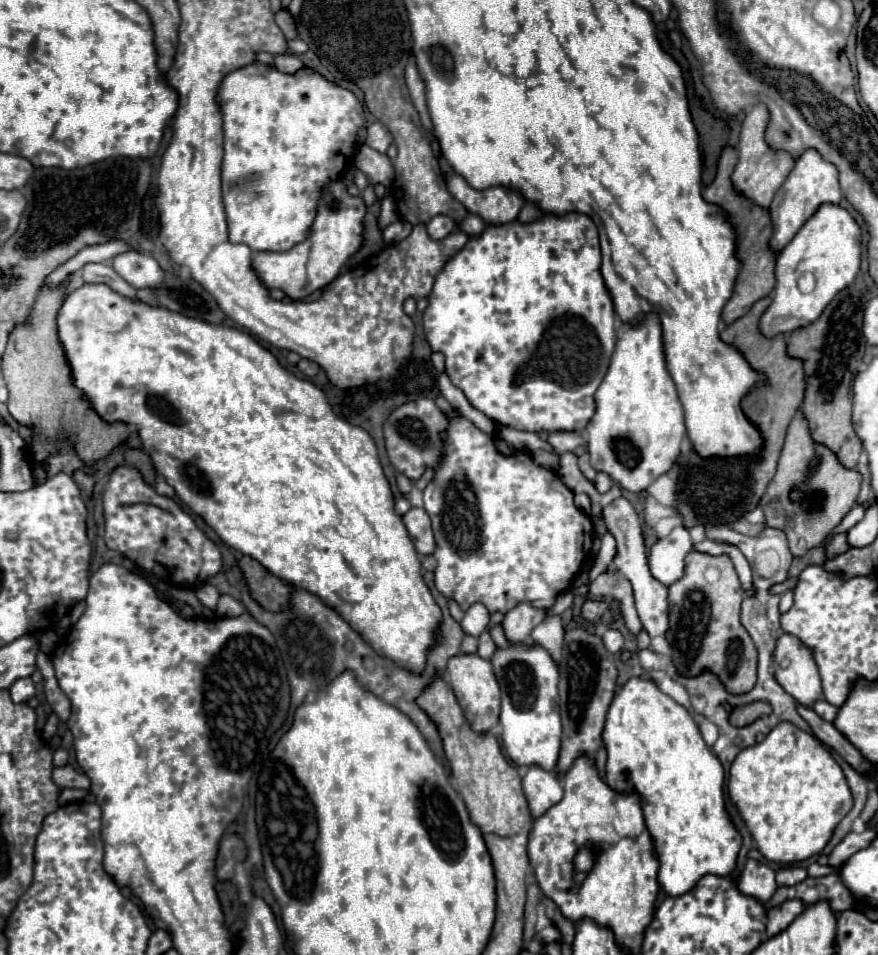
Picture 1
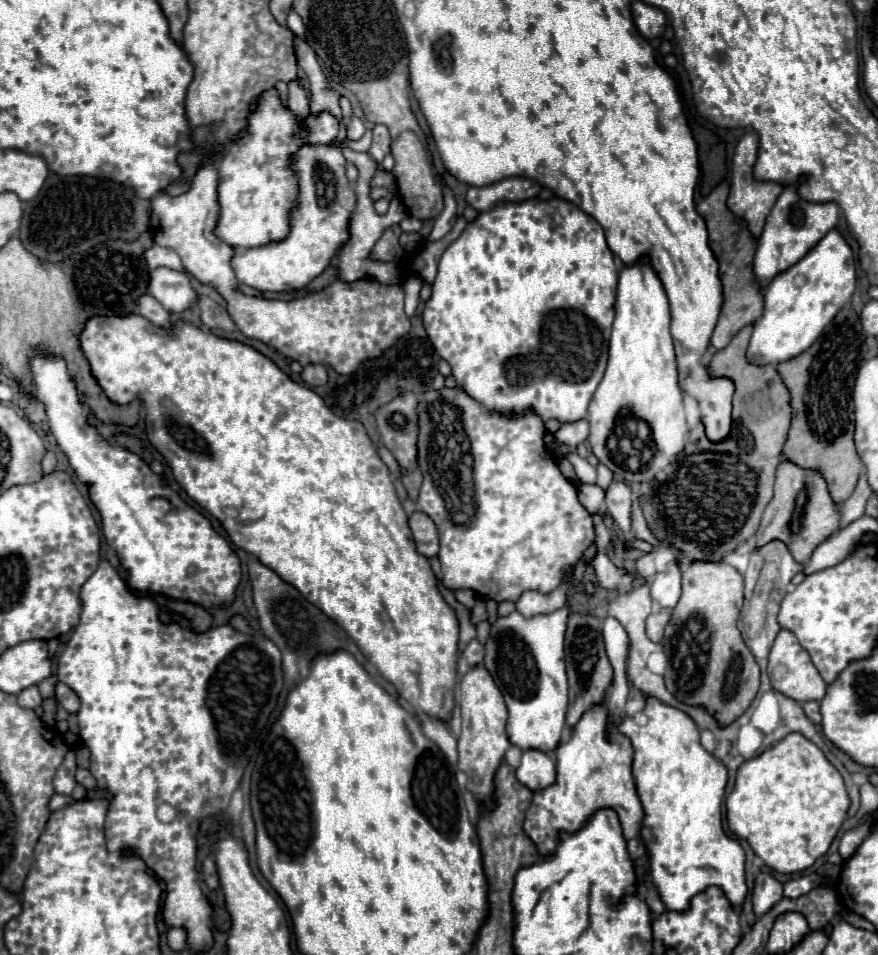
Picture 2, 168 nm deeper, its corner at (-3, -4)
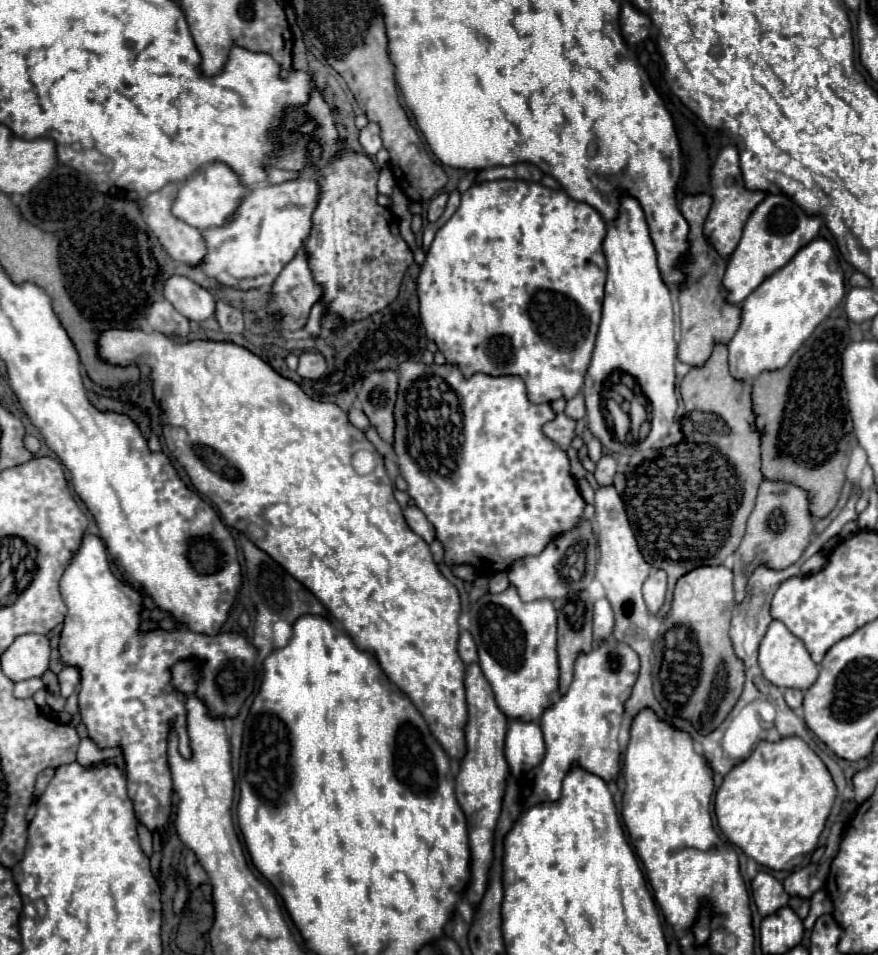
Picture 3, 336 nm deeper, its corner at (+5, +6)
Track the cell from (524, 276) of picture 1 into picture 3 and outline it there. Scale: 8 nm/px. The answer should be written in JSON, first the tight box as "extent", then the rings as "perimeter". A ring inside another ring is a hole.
{"extent":[418,180,608,404],"perimeter":[[[494,180],[494,182],[482,182],[478,186],[472,186],[462,194],[462,202],[456,214],[438,230],[418,276],[420,318],[428,340],[436,342],[446,362],[456,366],[466,378],[478,372],[488,376],[520,376],[530,392],[530,402],[534,404],[554,402],[558,398],[564,400],[574,398],[582,390],[582,382],[590,366],[590,358],[600,326],[604,280],[606,280],[606,256],[602,252],[602,242],[606,238],[606,232],[608,226],[602,220],[602,216],[592,206],[570,198],[564,190],[552,190],[538,182],[526,182],[526,180],[514,180],[514,182]]]}

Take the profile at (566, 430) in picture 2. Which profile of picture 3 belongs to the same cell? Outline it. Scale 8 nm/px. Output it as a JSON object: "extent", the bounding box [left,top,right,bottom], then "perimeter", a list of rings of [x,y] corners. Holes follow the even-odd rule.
{"extent":[564,394,586,420],"perimeter":[[[582,394],[574,396],[572,400],[568,400],[564,414],[566,414],[568,418],[572,418],[572,420],[580,420],[580,418],[584,418],[586,410],[584,410],[584,398],[582,398]]]}

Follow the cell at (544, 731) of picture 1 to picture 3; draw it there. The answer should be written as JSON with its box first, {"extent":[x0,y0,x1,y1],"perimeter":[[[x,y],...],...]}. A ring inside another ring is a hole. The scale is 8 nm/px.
{"extent":[470,586,558,722],"perimeter":[[[510,586],[500,594],[484,594],[470,608],[470,632],[478,646],[478,664],[490,682],[498,708],[508,720],[522,718],[524,722],[536,722],[554,704],[558,692],[558,656],[556,656],[556,610],[550,600],[522,602]]]}

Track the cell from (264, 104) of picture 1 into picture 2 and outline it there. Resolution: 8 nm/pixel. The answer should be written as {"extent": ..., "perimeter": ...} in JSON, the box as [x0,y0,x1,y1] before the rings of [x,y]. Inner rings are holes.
{"extent":[214,90,338,248],"perimeter":[[[278,90],[262,94],[258,110],[248,118],[248,136],[234,142],[218,166],[218,222],[214,234],[232,248],[254,248],[286,238],[290,230],[290,210],[298,186],[296,174],[288,168],[292,154],[304,142],[332,144],[338,134],[338,120],[322,112],[318,118],[308,116],[308,130],[298,132],[294,114],[280,104]]]}

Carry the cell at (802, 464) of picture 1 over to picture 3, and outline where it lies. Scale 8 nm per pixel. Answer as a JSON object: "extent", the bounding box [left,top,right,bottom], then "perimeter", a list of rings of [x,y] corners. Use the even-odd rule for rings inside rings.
{"extent":[736,480,814,602],"perimeter":[[[764,480],[760,484],[760,492],[756,498],[756,508],[748,518],[748,528],[746,536],[742,538],[742,544],[736,550],[736,600],[740,602],[744,596],[744,584],[748,574],[754,570],[758,564],[766,564],[774,570],[788,568],[794,564],[804,548],[808,546],[810,538],[814,534],[814,516],[810,512],[810,498],[808,492],[792,482],[784,480]]]}

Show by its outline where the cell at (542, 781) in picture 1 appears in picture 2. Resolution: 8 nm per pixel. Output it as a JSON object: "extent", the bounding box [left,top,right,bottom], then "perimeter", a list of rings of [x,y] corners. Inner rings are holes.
{"extent":[516,750,554,790],"perimeter":[[[524,750],[520,766],[516,768],[516,776],[530,790],[548,788],[554,782],[554,760],[542,750]]]}

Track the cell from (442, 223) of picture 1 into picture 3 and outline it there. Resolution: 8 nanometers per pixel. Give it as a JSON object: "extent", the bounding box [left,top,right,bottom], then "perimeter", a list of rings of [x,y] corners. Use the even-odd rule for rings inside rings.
{"extent":[426,196,448,222],"perimeter":[[[436,196],[436,198],[432,198],[430,204],[428,204],[428,210],[426,210],[426,220],[428,222],[436,222],[442,216],[442,212],[444,212],[446,202],[448,202],[448,196]]]}

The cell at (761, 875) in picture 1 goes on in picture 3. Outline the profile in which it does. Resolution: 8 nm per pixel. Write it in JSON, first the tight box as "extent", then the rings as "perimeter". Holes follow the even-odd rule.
{"extent":[750,872,790,916],"perimeter":[[[758,872],[756,878],[752,880],[750,888],[752,888],[752,898],[756,902],[760,916],[774,914],[774,910],[788,904],[790,896],[784,892],[782,884],[768,872]]]}

